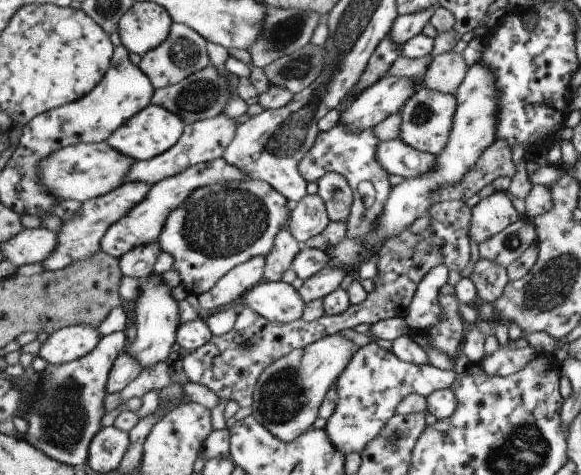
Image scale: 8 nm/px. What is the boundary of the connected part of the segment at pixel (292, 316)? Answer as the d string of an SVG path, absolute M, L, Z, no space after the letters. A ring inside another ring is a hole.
M262 282L246 292L242 304L256 314L278 323L292 323L302 319L306 304L292 284Z

